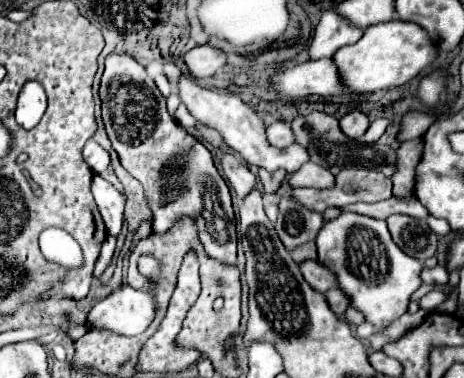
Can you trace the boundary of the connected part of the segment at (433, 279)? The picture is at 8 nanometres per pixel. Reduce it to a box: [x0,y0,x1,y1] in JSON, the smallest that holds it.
[420,266,448,284]

